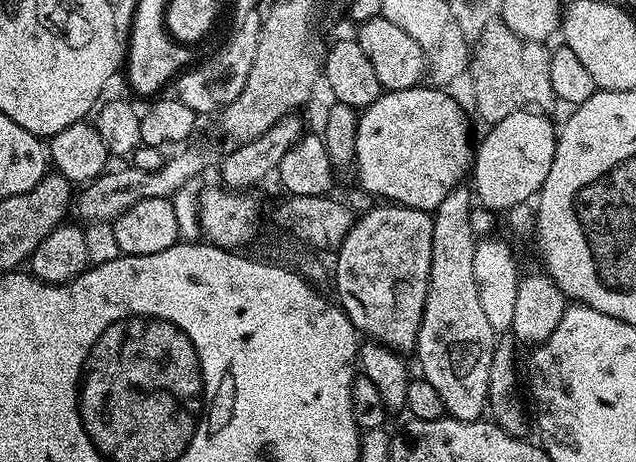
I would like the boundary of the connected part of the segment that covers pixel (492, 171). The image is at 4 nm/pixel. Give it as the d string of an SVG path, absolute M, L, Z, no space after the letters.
M526 109L503 117L503 121L492 124L485 140L475 147L471 160L471 182L475 199L486 211L508 213L515 205L529 203L540 192L557 148L558 128L548 119L548 114L537 109Z

